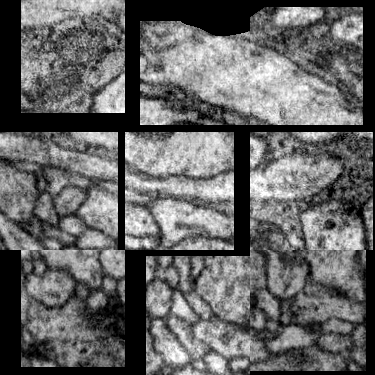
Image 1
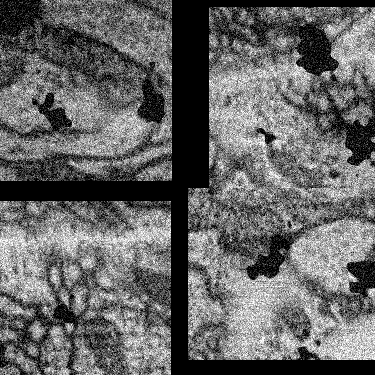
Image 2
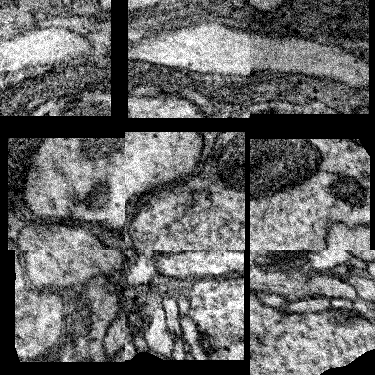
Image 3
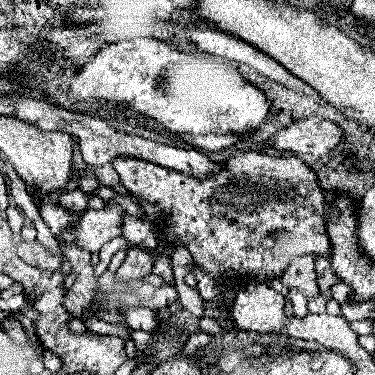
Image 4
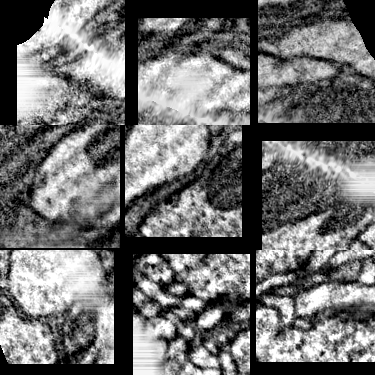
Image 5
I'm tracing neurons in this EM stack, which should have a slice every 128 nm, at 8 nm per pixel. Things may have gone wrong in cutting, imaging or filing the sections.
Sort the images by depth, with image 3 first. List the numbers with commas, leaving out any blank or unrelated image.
3, 5, 4, 1, 2

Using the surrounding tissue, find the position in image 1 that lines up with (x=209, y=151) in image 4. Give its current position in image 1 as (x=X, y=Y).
(x=177, y=199)

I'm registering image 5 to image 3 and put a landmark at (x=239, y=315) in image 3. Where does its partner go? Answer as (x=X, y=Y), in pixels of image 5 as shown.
(x=276, y=343)

